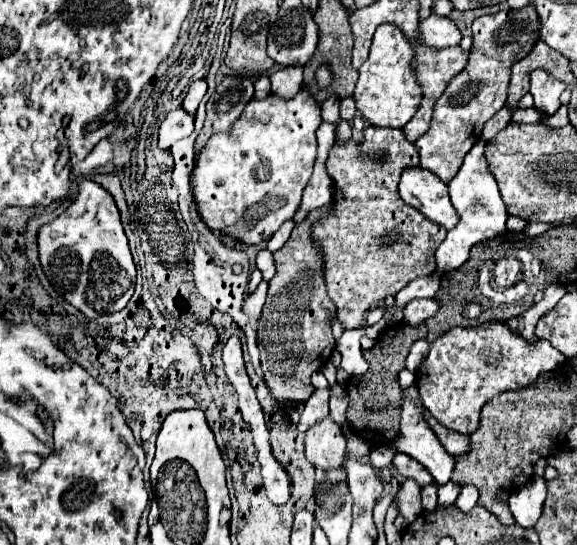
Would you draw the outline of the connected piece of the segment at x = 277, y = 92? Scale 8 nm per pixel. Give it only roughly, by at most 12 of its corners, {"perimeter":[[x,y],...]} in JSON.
{"perimeter":[[302,68],[270,74],[272,94],[294,98],[302,86]]}

